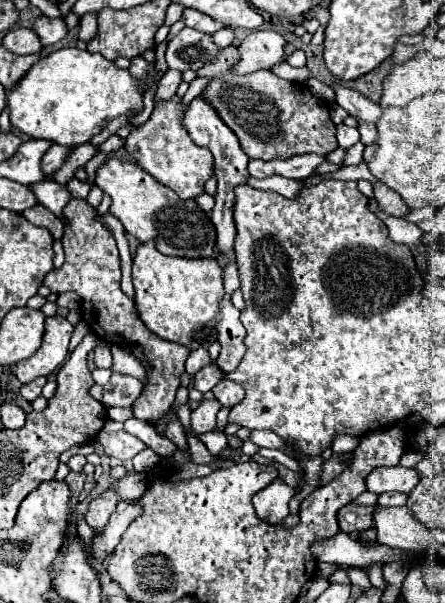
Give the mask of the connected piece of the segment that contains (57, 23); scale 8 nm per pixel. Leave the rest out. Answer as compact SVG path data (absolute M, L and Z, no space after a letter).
M38 16L34 20L34 28L32 30L38 34L42 46L56 44L62 38L66 38L66 34L68 34L66 32L66 24L64 24L62 18L48 18L48 16Z

